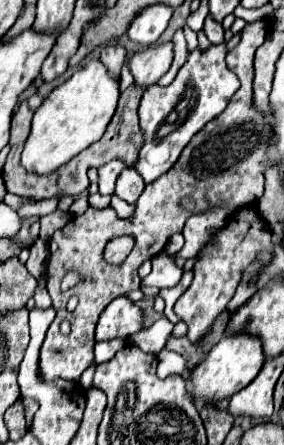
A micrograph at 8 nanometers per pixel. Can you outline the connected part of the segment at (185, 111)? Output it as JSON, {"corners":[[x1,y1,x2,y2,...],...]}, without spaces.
{"corners":[[226,43,210,45,208,51,196,49,168,87,152,85,146,89,140,103,140,127,144,129,146,143,142,145,140,159,134,167,146,183,152,183,156,177,166,173,178,161,184,145,188,145,188,141,208,121,218,117,238,91,240,81,224,63,226,51]]}

